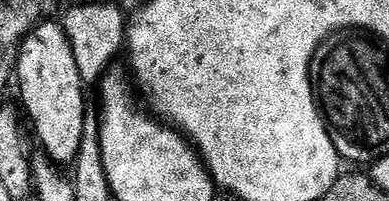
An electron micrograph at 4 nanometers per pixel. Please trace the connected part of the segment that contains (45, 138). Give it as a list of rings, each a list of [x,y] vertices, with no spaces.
[[[47,22],[45,24],[39,24],[37,28],[31,30],[28,34],[28,38],[25,42],[22,43],[22,49],[20,50],[20,54],[18,55],[18,66],[16,69],[16,88],[19,88],[22,91],[22,104],[21,107],[24,109],[26,107],[25,115],[28,117],[30,115],[29,123],[32,125],[34,123],[34,128],[38,131],[38,140],[42,143],[41,151],[45,153],[49,159],[53,160],[55,165],[58,166],[70,166],[73,165],[74,159],[78,157],[78,151],[80,150],[80,138],[84,134],[84,118],[86,117],[86,110],[88,107],[88,101],[86,101],[86,96],[82,91],[84,91],[84,85],[82,83],[82,79],[80,78],[80,70],[76,70],[76,58],[72,54],[72,46],[68,42],[68,38],[66,37],[66,32],[63,30],[61,23],[58,22]]]

